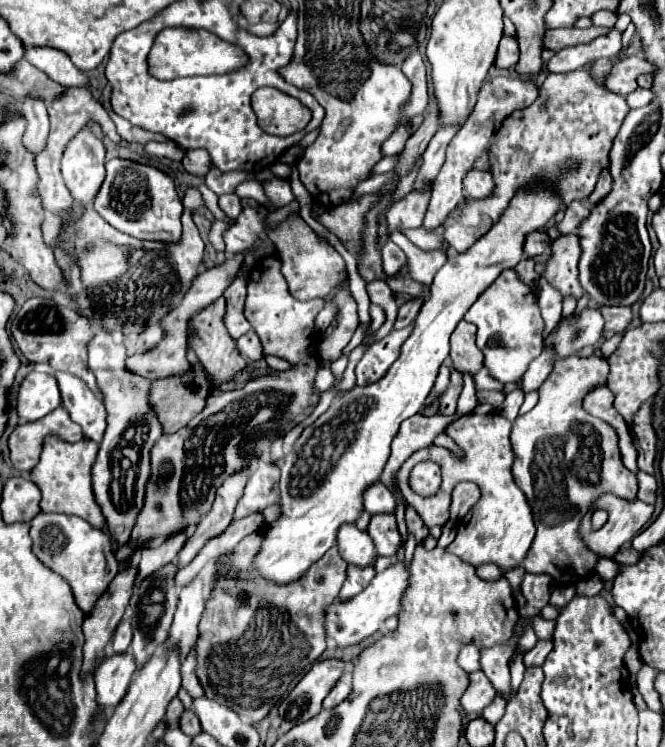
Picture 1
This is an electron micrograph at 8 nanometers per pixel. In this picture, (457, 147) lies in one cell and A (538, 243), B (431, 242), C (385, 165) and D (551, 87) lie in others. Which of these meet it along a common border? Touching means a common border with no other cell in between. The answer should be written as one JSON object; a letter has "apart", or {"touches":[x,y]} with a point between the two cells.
{"A":"apart","B":{"touches":[427,230]},"C":"apart","D":{"touches":[511,113]}}

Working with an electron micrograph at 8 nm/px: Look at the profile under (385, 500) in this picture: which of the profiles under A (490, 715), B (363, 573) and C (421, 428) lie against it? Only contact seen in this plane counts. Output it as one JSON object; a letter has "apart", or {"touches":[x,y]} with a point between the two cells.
{"A":"apart","B":"apart","C":{"touches":[385,485]}}

